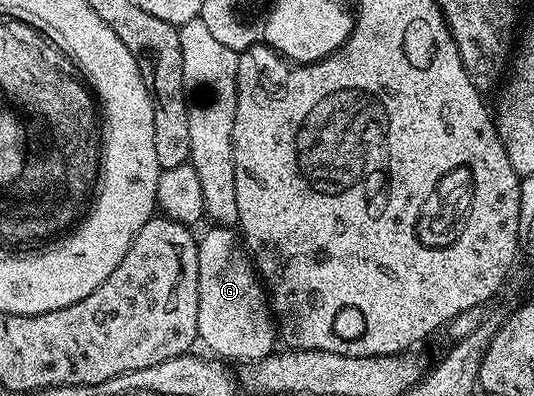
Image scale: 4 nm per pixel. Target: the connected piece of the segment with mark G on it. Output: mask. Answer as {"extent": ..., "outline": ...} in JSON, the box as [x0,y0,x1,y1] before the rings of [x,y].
{"extent":[198,226,277,361],"outline":[[[214,226],[198,242],[200,342],[229,359],[252,361],[270,356],[277,345],[277,327],[268,294],[240,236],[232,228]]]}

